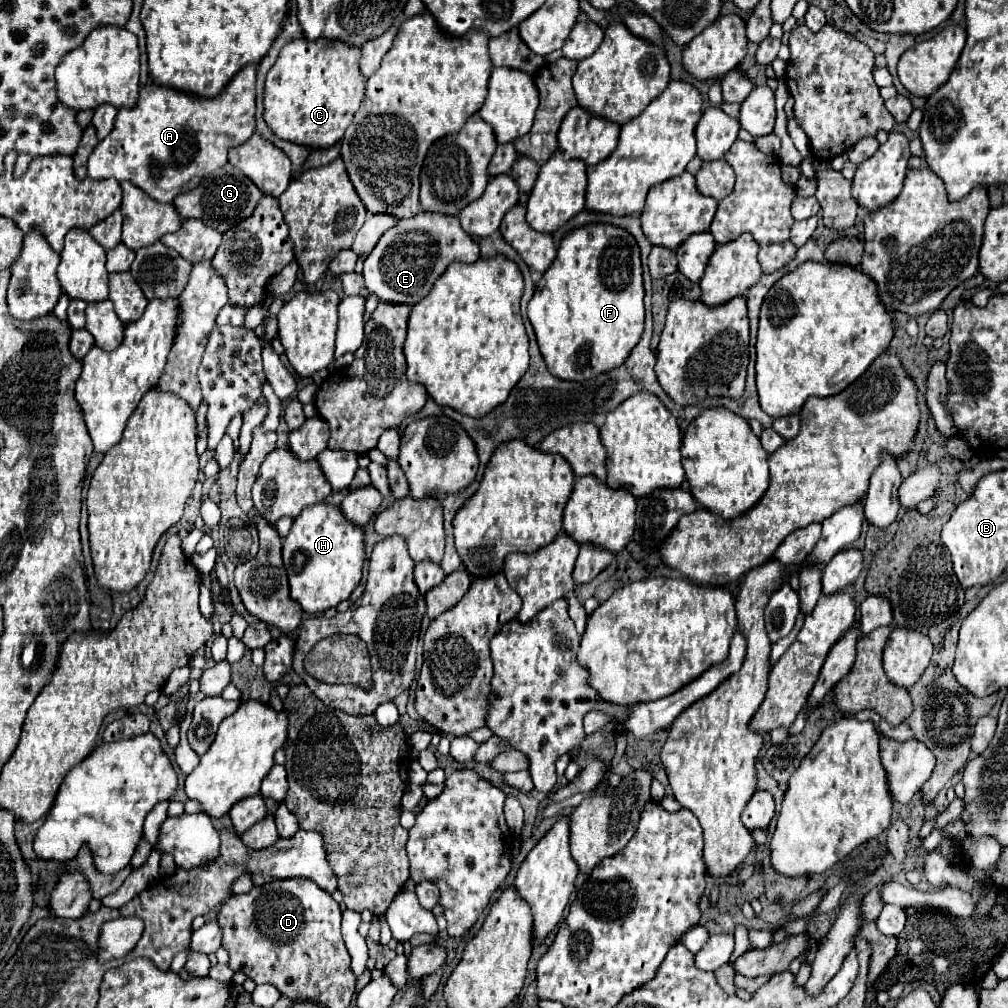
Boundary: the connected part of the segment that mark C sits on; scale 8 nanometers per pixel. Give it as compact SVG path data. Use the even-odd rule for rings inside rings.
M299 38L283 46L277 62L267 72L265 82L263 118L271 132L281 140L305 148L325 150L335 146L365 96L365 78L357 68L359 56L359 48L349 48L339 40L309 42Z

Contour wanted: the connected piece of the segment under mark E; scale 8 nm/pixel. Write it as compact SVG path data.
M419 212L411 218L399 220L389 228L365 260L363 278L369 292L377 294L385 304L407 304L415 306L423 300L439 276L451 262L473 264L481 258L479 244L469 238L461 228L457 216L445 216L437 212Z

